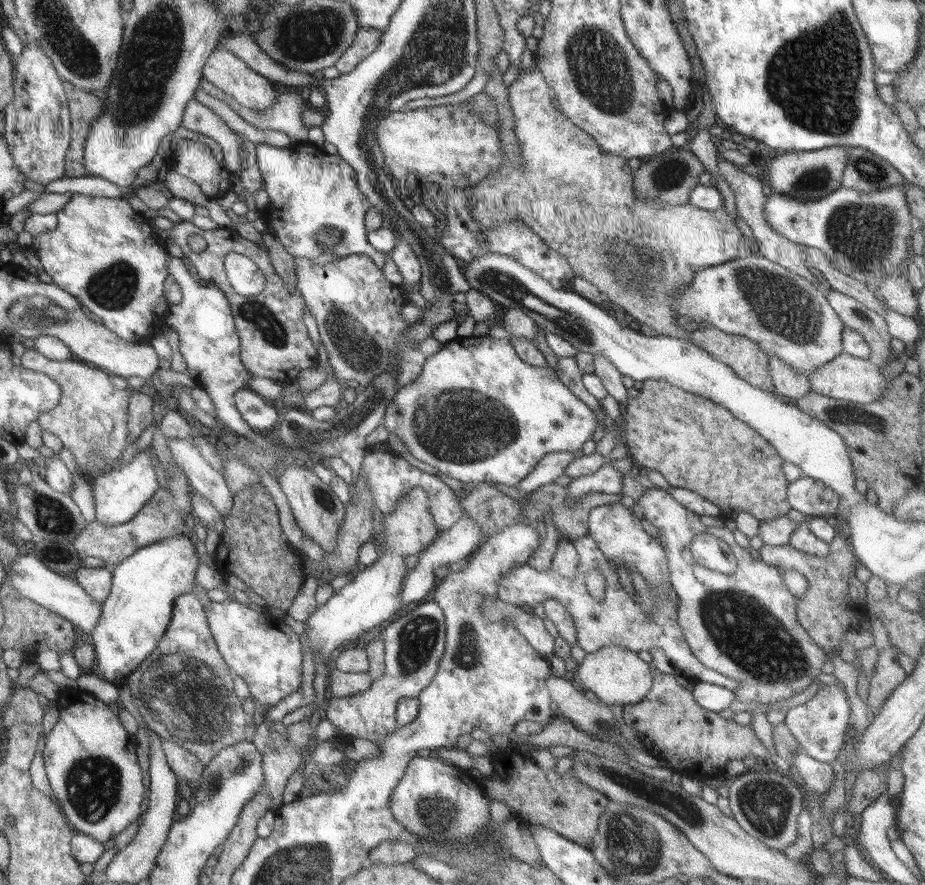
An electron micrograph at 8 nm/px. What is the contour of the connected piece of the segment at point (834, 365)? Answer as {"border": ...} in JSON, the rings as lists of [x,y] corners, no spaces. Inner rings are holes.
{"border":[[[842,353],[826,365],[808,374],[808,380],[812,385],[812,391],[822,394],[822,396],[861,405],[870,404],[876,402],[887,391],[889,379],[882,374],[882,367],[882,365],[873,363],[870,358],[863,359]]]}

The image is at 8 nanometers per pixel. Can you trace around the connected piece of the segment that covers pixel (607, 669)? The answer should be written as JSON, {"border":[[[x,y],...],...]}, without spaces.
{"border":[[[609,645],[598,652],[586,653],[582,663],[574,670],[574,676],[584,689],[593,692],[605,704],[634,705],[644,701],[650,692],[653,683],[652,668],[652,664],[638,657],[637,652]]]}

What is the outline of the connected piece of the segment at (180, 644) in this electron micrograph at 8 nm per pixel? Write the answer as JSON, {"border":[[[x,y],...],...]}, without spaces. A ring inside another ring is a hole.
{"border":[[[190,592],[178,597],[176,606],[174,606],[172,621],[170,622],[169,629],[166,630],[165,637],[161,639],[157,650],[150,653],[149,656],[137,666],[137,669],[129,674],[128,678],[126,678],[126,686],[128,686],[132,692],[132,697],[134,697],[134,701],[136,701],[135,706],[137,708],[142,706],[142,716],[145,715],[148,726],[154,731],[159,732],[160,735],[164,736],[166,739],[172,739],[186,750],[189,750],[194,756],[197,756],[206,767],[206,764],[209,764],[220,750],[246,740],[244,730],[246,730],[246,724],[248,724],[252,718],[244,712],[242,708],[242,698],[238,698],[238,674],[230,668],[229,663],[225,662],[224,656],[221,654],[221,651],[218,650],[218,646],[214,641],[214,634],[210,631],[208,620],[210,611],[206,611],[206,602],[202,602],[202,598],[201,602],[199,602],[196,599],[196,595],[197,594],[194,594],[194,592]]]}

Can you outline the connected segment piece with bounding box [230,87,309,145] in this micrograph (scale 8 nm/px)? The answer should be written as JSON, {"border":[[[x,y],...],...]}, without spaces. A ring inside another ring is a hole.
{"border":[[[279,87],[280,95],[276,97],[276,103],[264,113],[254,114],[240,104],[234,106],[234,100],[230,102],[230,107],[250,126],[258,130],[284,132],[294,145],[296,143],[308,144],[309,130],[302,121],[302,108],[306,108],[306,100],[300,94],[294,92],[285,94],[281,90],[282,88]]]}

